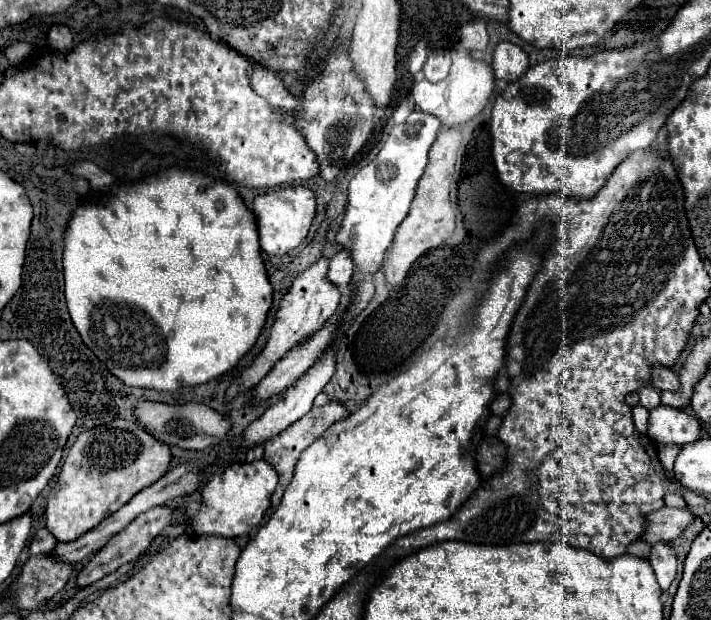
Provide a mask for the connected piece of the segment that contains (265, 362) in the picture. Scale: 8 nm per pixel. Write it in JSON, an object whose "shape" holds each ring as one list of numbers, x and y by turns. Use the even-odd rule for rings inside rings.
{"shape":[[321,258,315,266,307,268,303,274,299,274,293,284,289,286,287,294,283,296,281,304,279,304,279,310,275,314,275,322,271,326,271,332,269,332,269,340,265,344,265,348,255,356,255,360,251,362,249,368,245,368,237,380,233,382,233,388,239,390,241,386,243,388,253,388,261,378,265,378,269,374,269,370,291,350,291,348,297,348,301,346,307,338,311,338,317,330,321,330,331,314,337,312,339,308,339,300,341,300,341,294,339,294,339,288,335,288,331,282,327,282,327,264,329,260,327,258]]}

